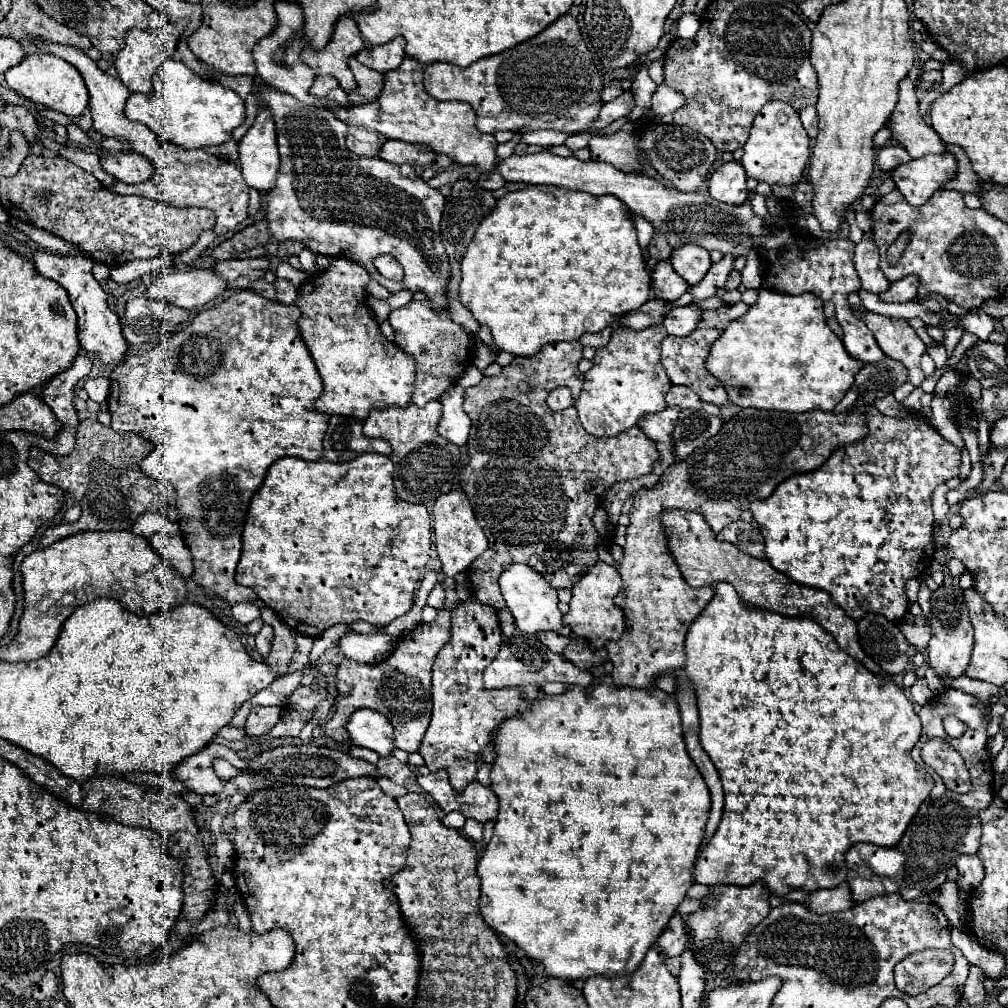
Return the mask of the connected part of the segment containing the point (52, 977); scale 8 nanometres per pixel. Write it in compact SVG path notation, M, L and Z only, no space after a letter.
M47 971L42 981L35 986L32 997L38 1002L49 1000L57 993L58 988L57 976L52 971Z

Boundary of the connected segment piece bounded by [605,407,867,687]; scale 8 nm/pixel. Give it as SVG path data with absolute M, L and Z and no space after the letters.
M853 407L851 411L845 411L845 413L825 413L825 411L821 411L821 409L813 409L813 411L807 411L807 413L781 413L781 411L743 409L743 411L739 411L733 419L729 419L727 423L723 423L723 429L721 429L715 437L711 437L703 447L695 449L695 453L693 453L691 457L687 457L687 461L677 461L677 463L673 463L671 467L667 467L667 471L663 471L663 475L659 477L655 489L641 489L641 493L633 497L635 503L633 503L633 509L631 509L631 513L629 513L631 525L627 527L627 545L625 545L625 549L623 549L625 555L623 555L623 561L619 563L619 567L617 567L617 569L619 569L619 575L621 575L621 579L623 579L623 591L619 593L619 597L615 597L615 605L625 613L625 633L623 633L623 637L621 637L619 641L609 641L609 643L605 645L607 655L609 655L609 659L611 659L611 663L613 663L613 683L615 683L615 685L619 685L619 687L625 687L625 685L627 685L627 687L649 687L651 683L655 683L655 679L657 679L661 673L673 673L673 671L677 671L677 669L683 669L683 665L685 665L685 633L687 633L689 625L697 619L697 615L707 607L707 603L709 603L711 597L713 597L713 587L695 589L695 587L687 585L687 581L683 579L683 575L681 575L681 571L679 571L679 567L677 567L677 563L675 563L675 559L673 559L673 555L671 555L671 551L669 551L669 547L667 547L667 533L665 533L665 529L663 529L661 515L663 515L667 509L681 509L681 511L701 513L701 515L705 517L707 525L711 527L711 531L717 535L719 529L723 529L723 527L729 525L731 521L739 519L741 511L749 509L751 501L755 501L755 499L767 499L781 481L785 481L785 479L789 479L789 477L793 477L793 475L799 475L799 473L815 471L819 465L823 465L823 463L827 461L827 457L831 455L831 451L833 451L835 447L847 445L847 443L855 443L855 441L863 439L863 437L867 435L867 419L865 419L863 413L865 413L863 409L855 409L855 407Z

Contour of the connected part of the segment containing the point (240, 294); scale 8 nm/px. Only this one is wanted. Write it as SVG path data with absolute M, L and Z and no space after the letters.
M237 291L231 297L227 297L225 301L221 301L217 307L209 309L209 311L201 311L191 325L187 325L183 331L175 333L171 339L167 339L165 343L161 343L159 347L155 347L149 353L143 355L129 355L121 365L117 365L111 371L111 395L109 395L109 411L111 411L111 427L119 433L124 431L132 431L147 437L149 441L155 443L155 449L149 453L147 459L141 461L141 471L149 477L155 477L157 481L175 487L177 493L177 509L179 509L179 529L181 535L193 555L193 563L195 563L195 571L193 571L193 581L197 585L203 585L211 591L215 591L219 597L223 597L229 603L241 603L241 601L249 601L255 603L261 609L261 617L267 625L273 625L275 629L275 639L273 639L273 649L267 657L267 665L271 665L271 669L275 671L285 671L293 653L295 653L295 635L293 631L283 625L279 621L279 617L275 617L275 613L271 613L271 609L267 609L263 605L263 601L259 601L259 597L255 595L253 589L249 587L241 587L235 583L235 567L239 563L241 557L241 535L243 535L243 527L245 527L245 519L247 519L247 511L249 511L249 503L251 497L255 495L255 491L259 489L259 485L263 483L267 469L281 457L299 457L305 461L319 461L323 457L323 437L327 431L327 415L319 413L315 409L315 401L321 397L323 393L323 381L315 369L315 363L311 361L311 355L307 353L307 349L303 347L303 341L299 341L299 329L295 329L295 321L299 319L299 309L295 309L295 305L281 305L279 301L269 301L257 293L251 291Z

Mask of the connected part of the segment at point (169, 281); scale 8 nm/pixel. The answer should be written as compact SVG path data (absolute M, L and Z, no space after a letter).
M193 269L169 273L155 279L145 295L151 299L165 299L183 309L197 309L227 291L227 281L211 269Z

